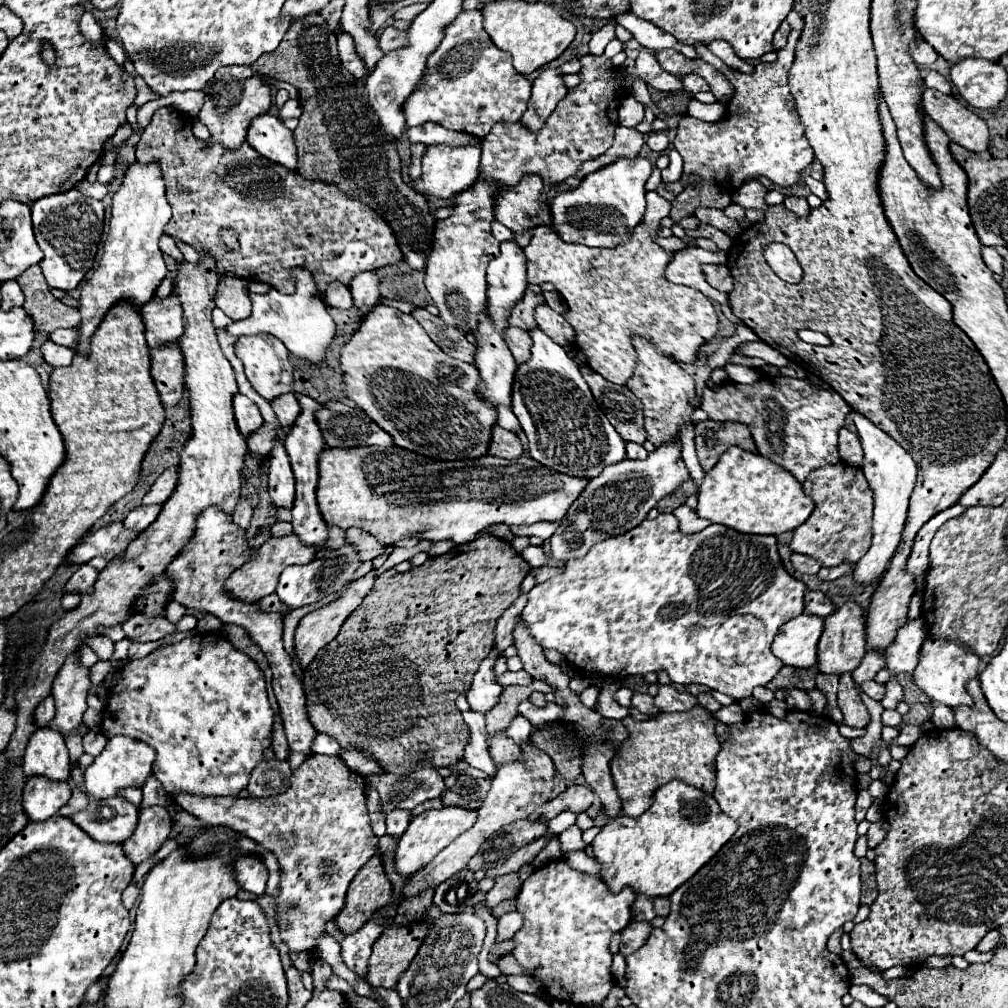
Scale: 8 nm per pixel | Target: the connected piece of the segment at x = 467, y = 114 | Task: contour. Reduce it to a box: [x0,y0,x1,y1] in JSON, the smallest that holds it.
[404,11,532,137]

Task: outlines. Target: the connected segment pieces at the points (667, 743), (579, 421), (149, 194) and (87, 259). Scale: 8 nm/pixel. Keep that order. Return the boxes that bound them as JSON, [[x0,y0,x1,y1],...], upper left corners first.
[[612,705,720,817],[512,327,626,477],[72,163,172,355],[32,189,104,291]]

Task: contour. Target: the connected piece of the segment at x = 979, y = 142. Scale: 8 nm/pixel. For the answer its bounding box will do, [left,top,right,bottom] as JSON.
[922,89,988,155]

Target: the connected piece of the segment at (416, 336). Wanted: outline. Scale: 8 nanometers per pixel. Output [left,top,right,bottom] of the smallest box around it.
[340,305,496,461]

